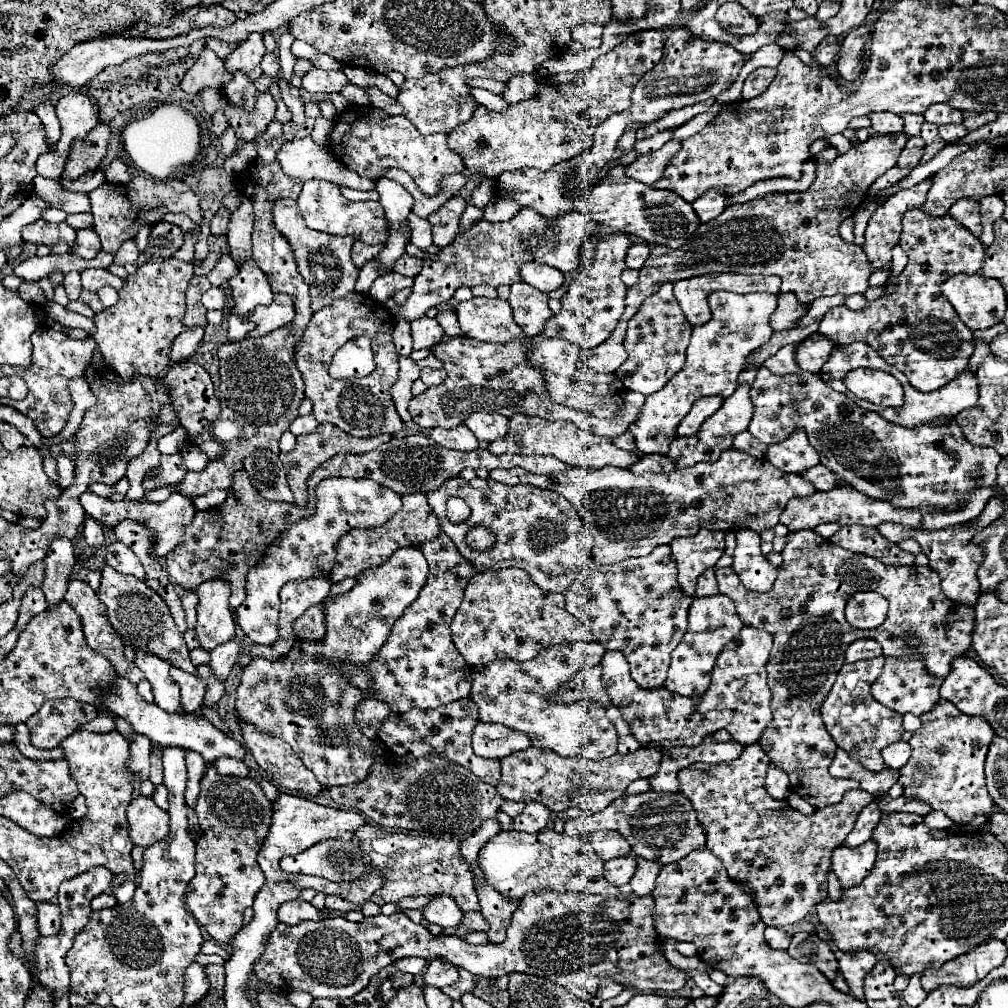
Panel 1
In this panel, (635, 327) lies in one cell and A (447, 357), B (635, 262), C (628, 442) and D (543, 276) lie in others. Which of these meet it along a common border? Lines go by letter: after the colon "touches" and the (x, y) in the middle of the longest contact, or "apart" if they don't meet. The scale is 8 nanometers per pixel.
A: touches (636, 391)
B: apart
C: apart
D: apart

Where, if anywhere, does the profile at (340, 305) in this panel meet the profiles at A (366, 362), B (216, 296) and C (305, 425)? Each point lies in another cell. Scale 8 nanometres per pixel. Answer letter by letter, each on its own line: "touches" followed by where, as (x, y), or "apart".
A: touches (342, 346)
B: apart
C: touches (315, 418)

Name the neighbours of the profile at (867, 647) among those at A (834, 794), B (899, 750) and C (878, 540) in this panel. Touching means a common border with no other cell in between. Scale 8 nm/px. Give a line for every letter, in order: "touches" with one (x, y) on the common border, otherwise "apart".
A: touches (848, 647)
B: apart
C: apart

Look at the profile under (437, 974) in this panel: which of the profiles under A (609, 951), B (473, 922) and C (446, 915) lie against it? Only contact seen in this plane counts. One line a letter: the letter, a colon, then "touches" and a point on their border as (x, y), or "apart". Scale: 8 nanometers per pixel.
A: touches (445, 961)
B: apart
C: apart

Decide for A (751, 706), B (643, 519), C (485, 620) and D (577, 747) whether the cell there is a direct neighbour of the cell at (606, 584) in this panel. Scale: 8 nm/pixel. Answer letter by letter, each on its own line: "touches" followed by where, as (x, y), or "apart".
A: touches (629, 670)
B: touches (638, 556)
C: touches (576, 617)
D: touches (601, 642)

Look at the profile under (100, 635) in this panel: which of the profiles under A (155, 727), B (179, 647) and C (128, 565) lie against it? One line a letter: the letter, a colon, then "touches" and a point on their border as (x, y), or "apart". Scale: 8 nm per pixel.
A: touches (127, 679)
B: touches (108, 619)
C: apart

